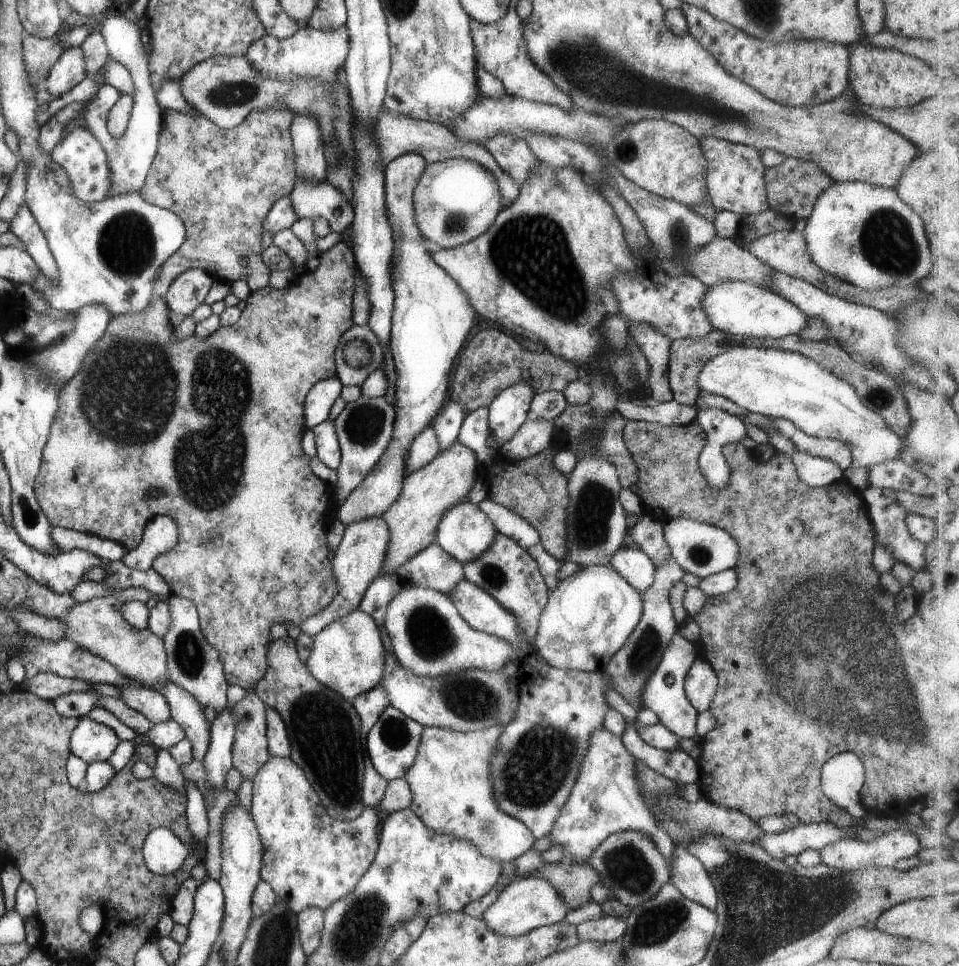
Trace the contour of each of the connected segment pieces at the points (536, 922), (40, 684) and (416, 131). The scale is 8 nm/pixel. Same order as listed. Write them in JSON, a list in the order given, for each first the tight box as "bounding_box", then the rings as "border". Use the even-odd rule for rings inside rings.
[{"bounding_box":[480,876,568,938],"border":[[[526,876],[507,884],[480,915],[485,927],[495,935],[516,938],[546,925],[560,922],[568,909],[557,897],[555,890],[542,879]]]},{"bounding_box":[18,672,92,701],"border":[[[41,672],[36,673],[32,678],[29,678],[29,680],[21,682],[18,688],[36,695],[39,699],[45,701],[56,700],[59,696],[74,691],[92,692],[90,684],[82,680],[69,679],[66,677],[59,677],[54,673]]]},{"bounding_box":[368,105,520,209],"border":[[[381,105],[377,110],[376,119],[368,128],[368,134],[378,151],[381,167],[385,167],[397,156],[412,151],[418,153],[426,164],[451,158],[468,159],[483,166],[492,175],[492,178],[496,180],[501,209],[505,209],[513,202],[516,202],[520,194],[520,184],[498,167],[493,156],[484,147],[481,147],[479,143],[465,142],[457,138],[450,131],[447,124],[434,124],[428,121],[413,119],[403,114],[391,113]]]}]

